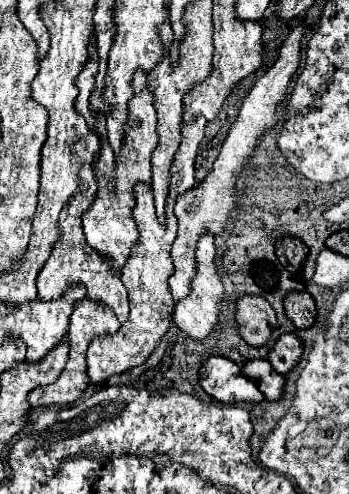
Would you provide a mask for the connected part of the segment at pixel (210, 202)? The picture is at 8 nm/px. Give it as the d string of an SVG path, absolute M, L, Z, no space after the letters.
M298 25L286 37L286 41L284 41L284 45L280 49L278 61L256 81L252 91L246 95L246 99L244 99L244 103L240 107L240 115L234 121L234 125L230 127L228 137L226 137L226 141L222 145L220 157L216 159L214 169L210 171L210 175L200 185L196 185L192 191L186 191L176 199L174 215L178 219L178 237L172 243L172 251L170 251L170 257L174 261L174 275L168 281L174 301L184 299L190 293L190 281L192 281L194 273L196 273L194 253L196 253L198 237L202 233L206 233L206 231L214 233L214 235L224 231L226 221L230 217L230 209L236 207L236 189L234 189L236 173L238 173L240 167L244 167L248 163L260 135L266 129L276 125L276 105L282 101L282 97L286 93L286 85L292 79L292 75L296 73L298 63L300 63L300 39L302 39L302 35L304 35L304 27Z

